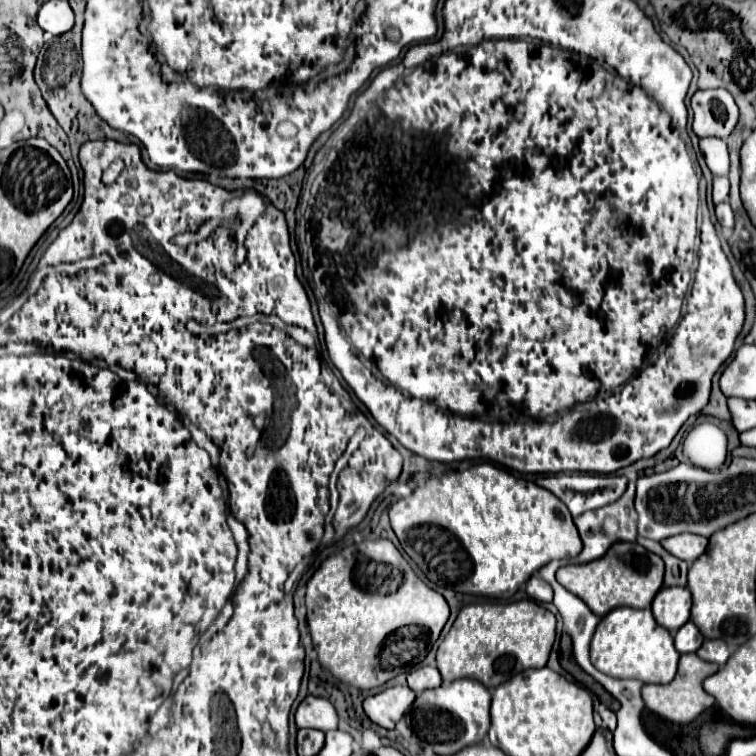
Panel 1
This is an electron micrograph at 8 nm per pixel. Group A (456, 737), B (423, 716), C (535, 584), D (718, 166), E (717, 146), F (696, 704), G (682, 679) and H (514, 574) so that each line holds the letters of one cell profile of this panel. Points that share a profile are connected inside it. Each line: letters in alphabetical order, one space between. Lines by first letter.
A B
C
D E
F G
H

